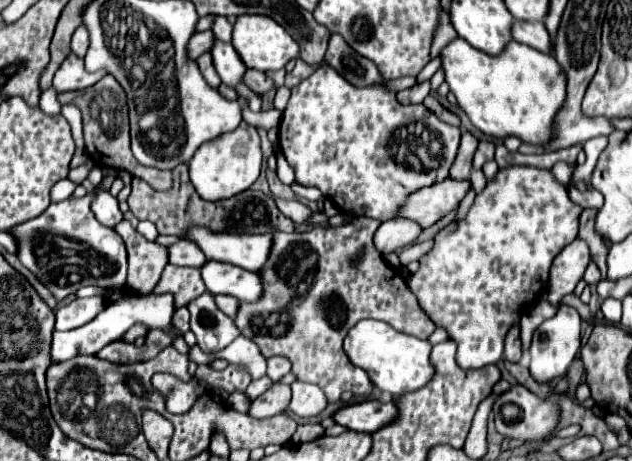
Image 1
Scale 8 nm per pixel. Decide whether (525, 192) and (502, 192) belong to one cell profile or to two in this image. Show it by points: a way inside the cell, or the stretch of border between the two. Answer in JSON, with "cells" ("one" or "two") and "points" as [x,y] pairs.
{"cells":"one","points":[[513,192]]}

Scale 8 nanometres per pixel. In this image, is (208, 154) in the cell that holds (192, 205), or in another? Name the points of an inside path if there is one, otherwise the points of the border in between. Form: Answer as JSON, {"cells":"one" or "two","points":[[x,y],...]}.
{"cells":"two","points":[[188,164],[191,183],[199,197],[205,201],[215,202],[230,199],[232,196],[248,191],[251,188]]}

